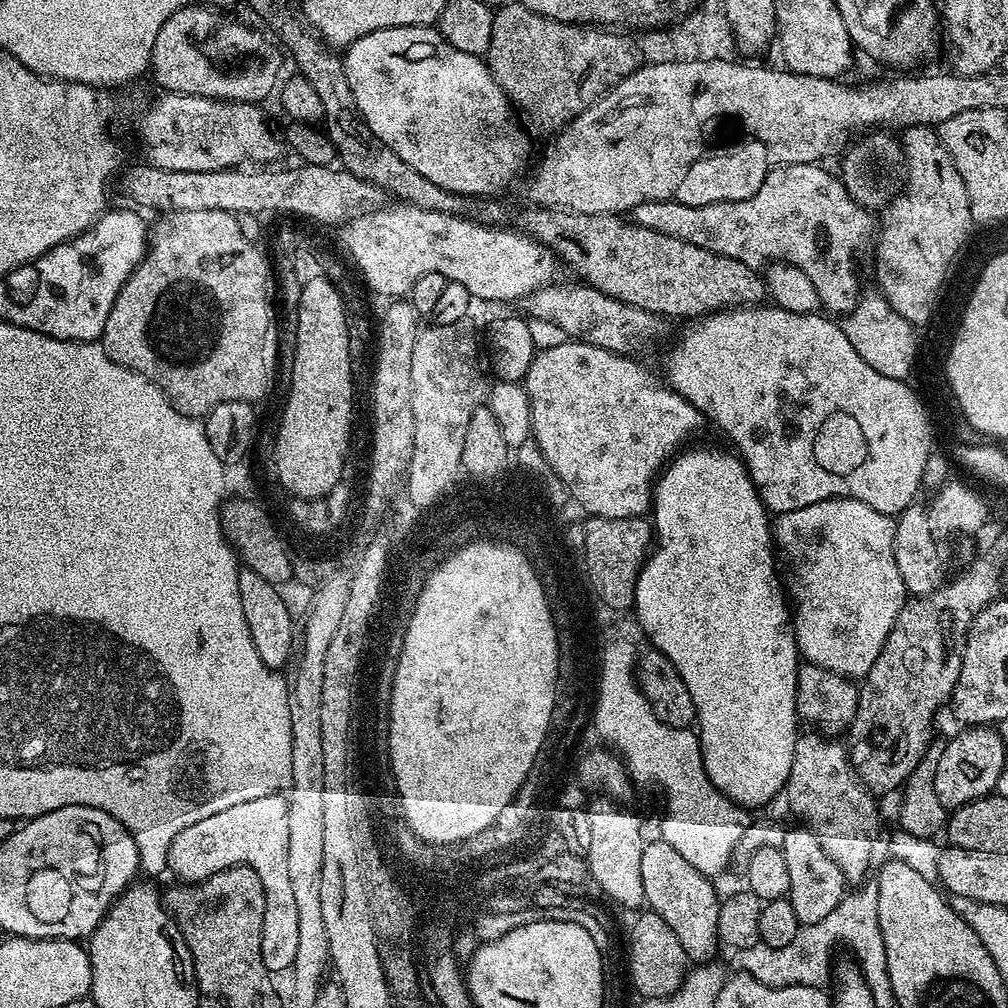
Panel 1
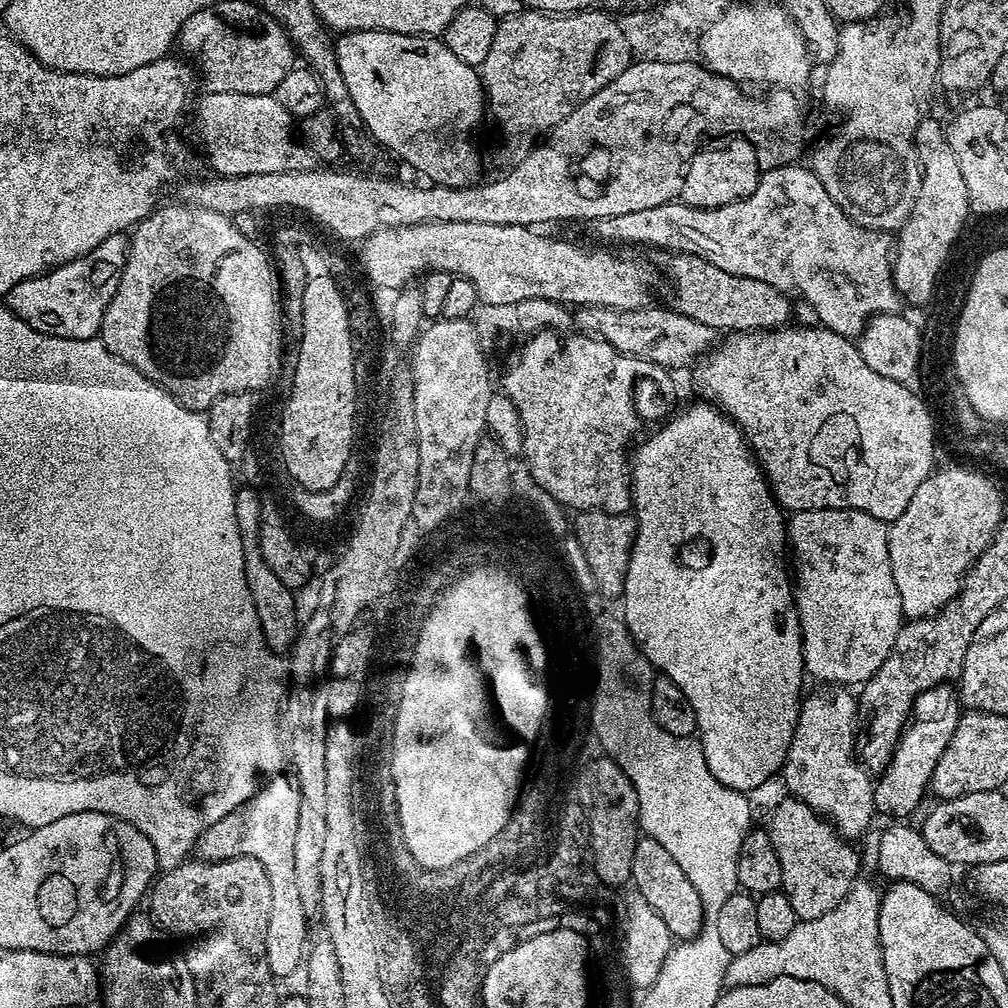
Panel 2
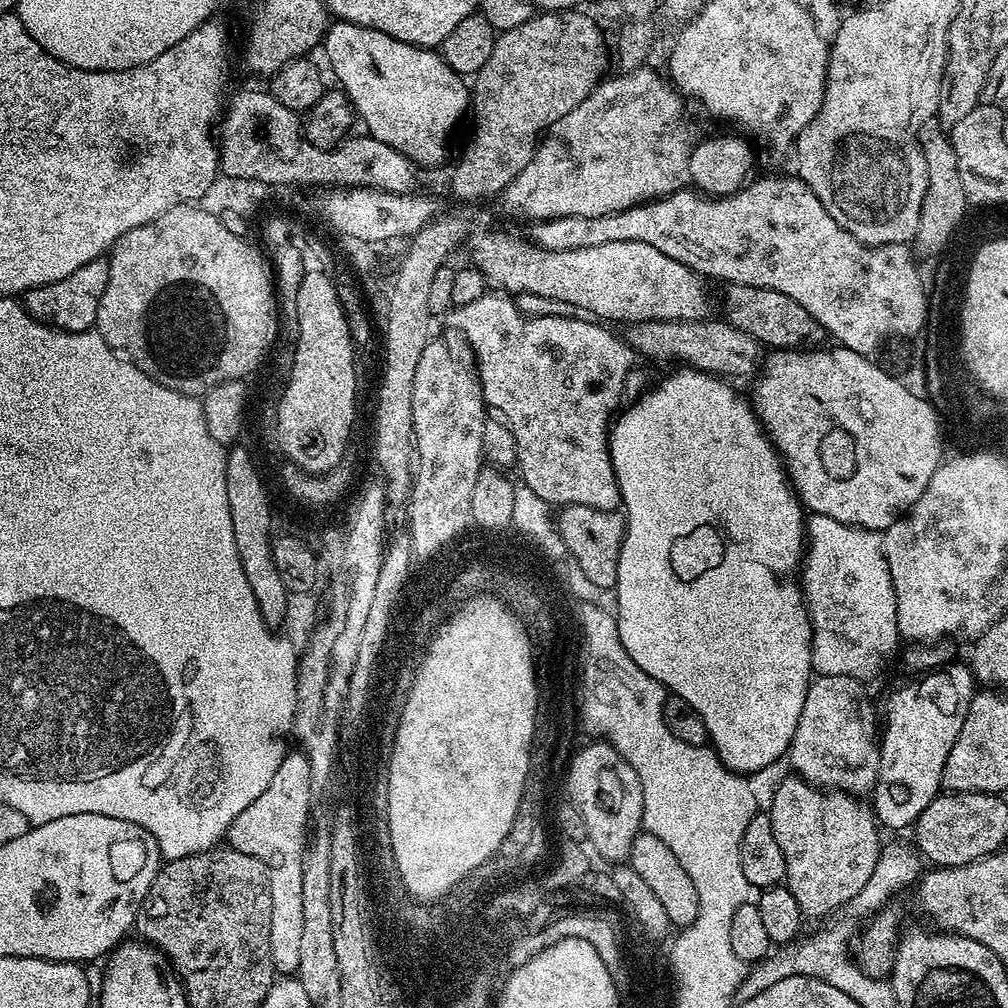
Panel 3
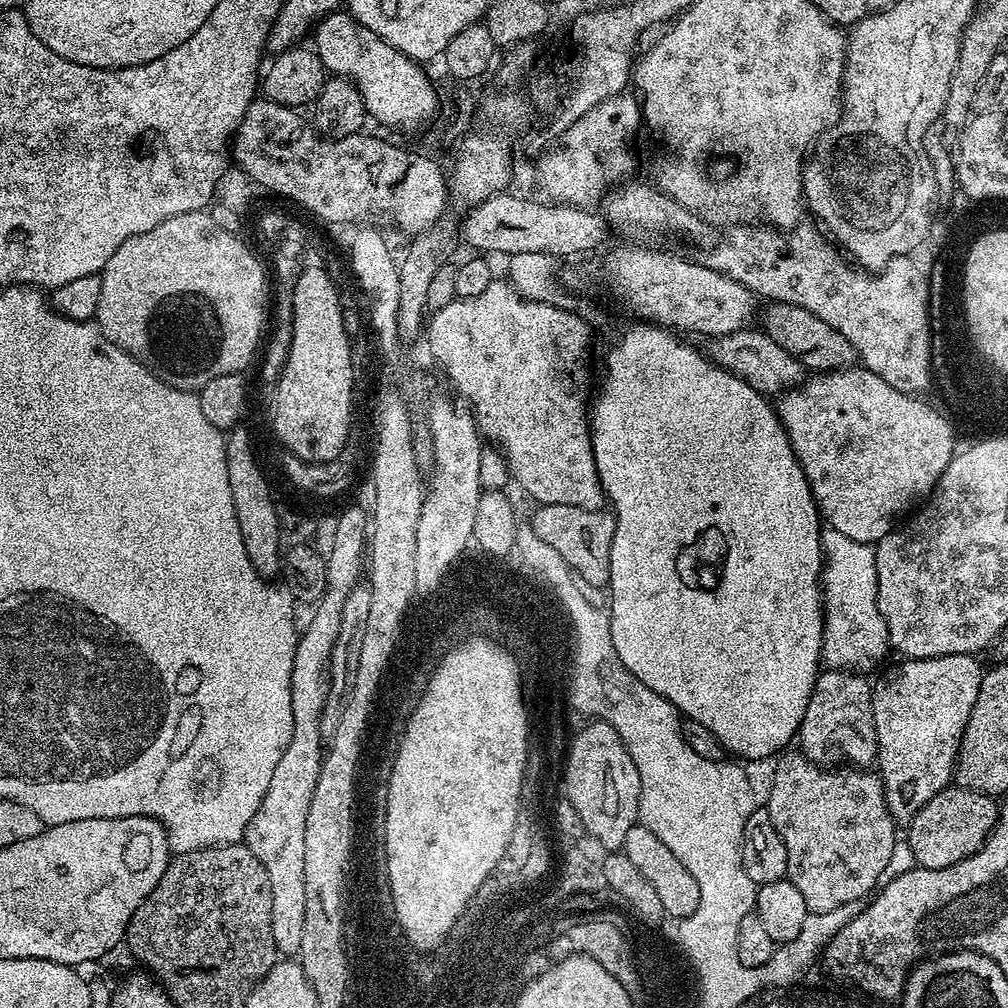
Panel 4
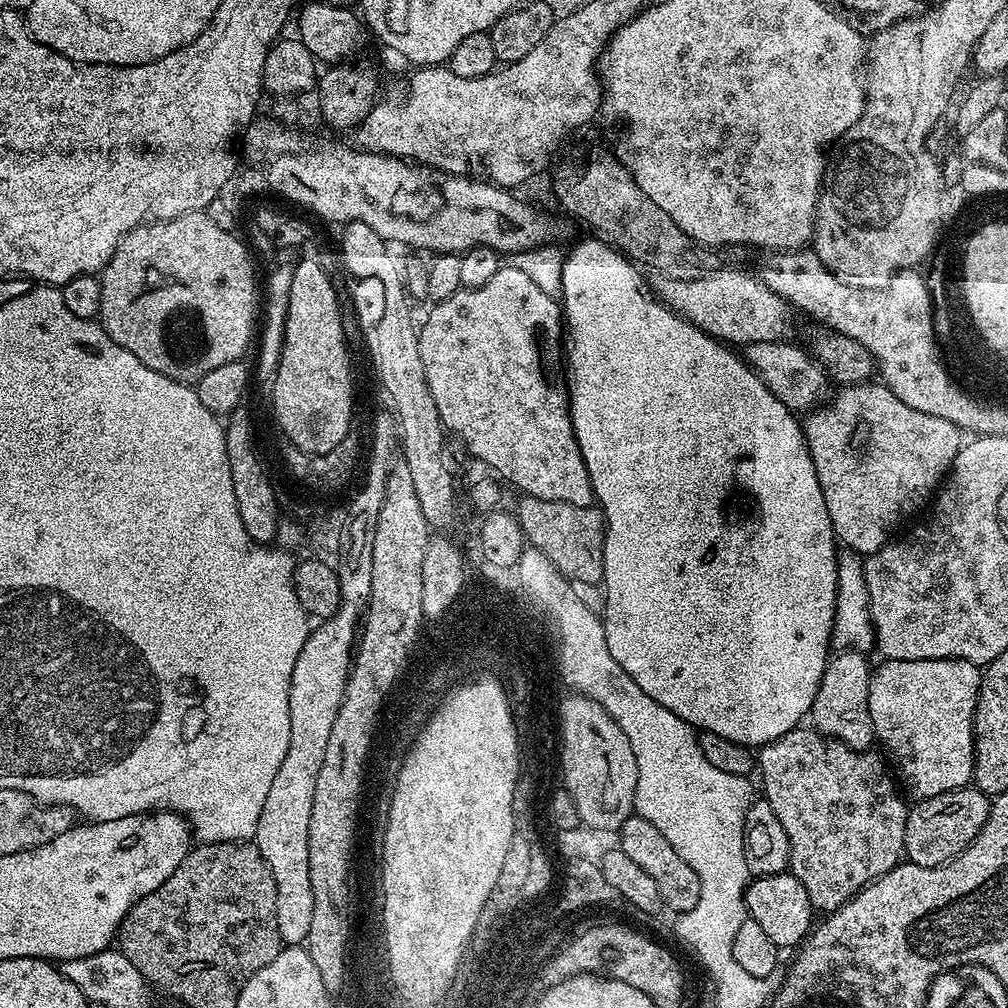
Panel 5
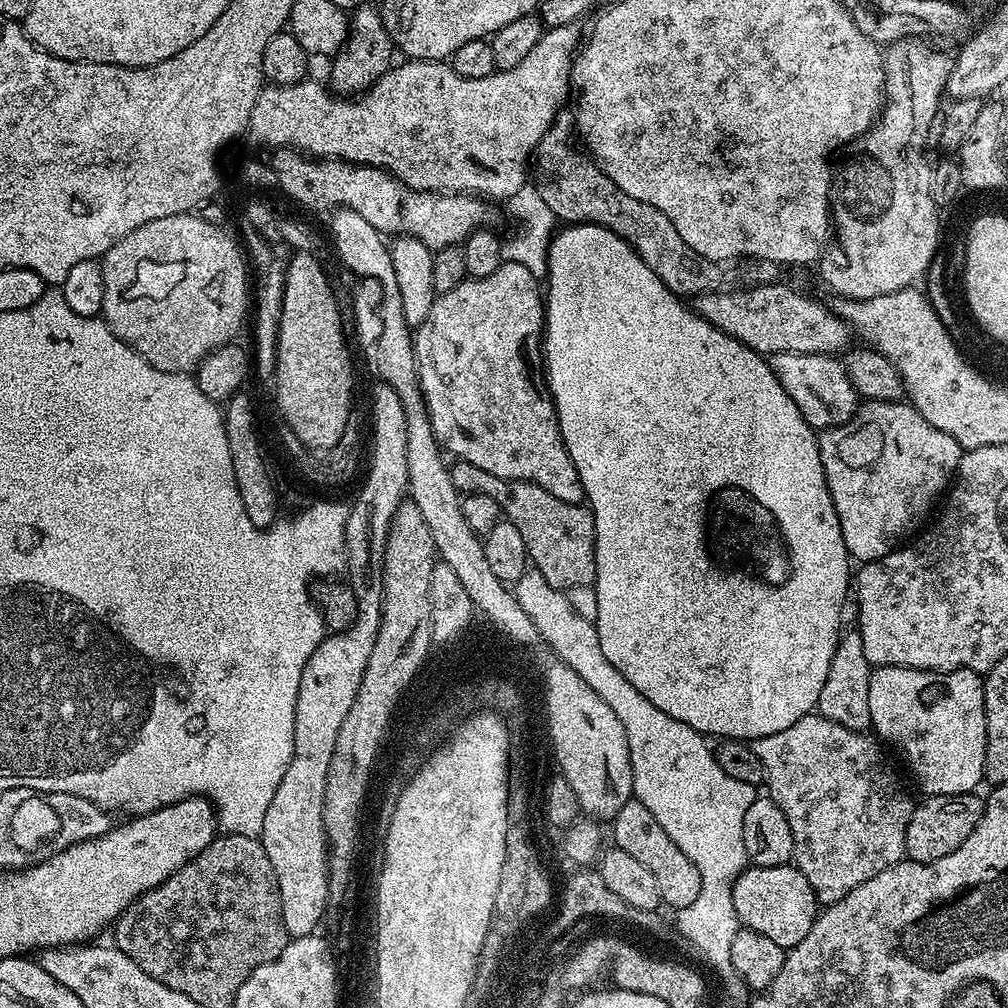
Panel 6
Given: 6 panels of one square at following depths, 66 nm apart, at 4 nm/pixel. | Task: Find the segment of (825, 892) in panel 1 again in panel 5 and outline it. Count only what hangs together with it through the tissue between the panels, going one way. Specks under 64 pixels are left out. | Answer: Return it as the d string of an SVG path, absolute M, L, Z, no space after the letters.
M811 726L792 728L759 749L758 768L764 771L763 799L778 814L782 830L786 830L790 842L788 867L798 882L806 886L806 894L817 913L827 914L842 907L866 885L895 868L904 856L909 805L904 804L905 797L894 776L892 781L884 765L885 757L881 756L876 750L851 748L841 740L829 740Z

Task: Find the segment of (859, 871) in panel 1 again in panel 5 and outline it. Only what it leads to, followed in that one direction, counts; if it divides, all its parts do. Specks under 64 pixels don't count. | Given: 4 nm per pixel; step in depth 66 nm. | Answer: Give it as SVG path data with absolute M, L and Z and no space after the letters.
M840 650L829 659L812 703L811 727L829 740L841 740L846 746L868 750L873 747L874 733L870 722L868 687L870 686L869 657L863 652Z

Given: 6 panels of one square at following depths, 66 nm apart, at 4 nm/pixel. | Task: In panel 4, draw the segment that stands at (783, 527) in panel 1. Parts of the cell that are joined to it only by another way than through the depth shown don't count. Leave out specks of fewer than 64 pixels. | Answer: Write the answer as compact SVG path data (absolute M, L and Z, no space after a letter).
M830 527L821 531L820 543L824 545L824 637L820 651L823 667L868 674L890 652L886 618L878 606L876 549L870 544L854 542L854 538L846 538L846 534L838 534L838 530Z

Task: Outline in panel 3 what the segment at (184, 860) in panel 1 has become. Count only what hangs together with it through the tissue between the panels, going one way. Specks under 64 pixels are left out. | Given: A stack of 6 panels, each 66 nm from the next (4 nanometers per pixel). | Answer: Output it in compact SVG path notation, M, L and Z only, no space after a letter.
M289 751L284 757L278 774L234 818L228 828L227 847L242 854L250 854L263 860L268 868L272 887L272 921L270 922L270 954L277 973L299 973L302 962L302 874L306 863L306 840L304 827L308 824L308 807L312 804L314 793L310 782L310 762L303 751Z

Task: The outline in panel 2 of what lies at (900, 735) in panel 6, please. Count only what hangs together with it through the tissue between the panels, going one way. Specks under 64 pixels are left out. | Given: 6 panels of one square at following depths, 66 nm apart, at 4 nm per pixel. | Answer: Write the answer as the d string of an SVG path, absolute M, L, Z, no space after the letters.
M951 683L939 684L926 690L912 706L912 719L900 736L900 744L887 768L879 773L875 781L877 813L889 812L892 818L908 818L920 804L924 792L929 791L934 766L942 758L942 750L950 742L962 715L962 705Z

